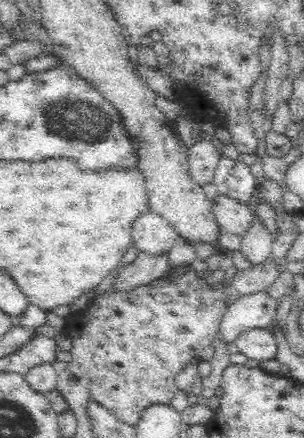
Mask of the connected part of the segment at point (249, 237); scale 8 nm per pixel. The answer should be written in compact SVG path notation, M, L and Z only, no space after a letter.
M256 210L252 212L252 225L248 232L241 237L241 252L244 257L254 264L270 260L273 246L272 233L268 231L265 223L258 216Z

